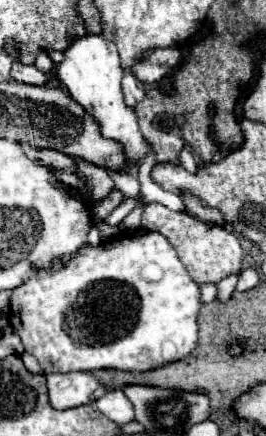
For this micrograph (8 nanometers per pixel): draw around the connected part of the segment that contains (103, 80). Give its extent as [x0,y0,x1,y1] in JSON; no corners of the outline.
[55,36,151,172]

